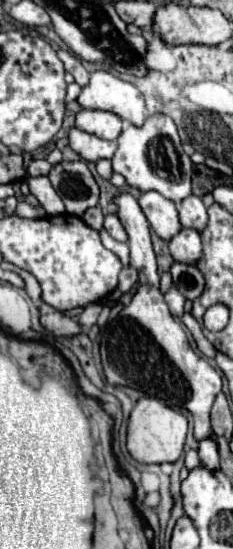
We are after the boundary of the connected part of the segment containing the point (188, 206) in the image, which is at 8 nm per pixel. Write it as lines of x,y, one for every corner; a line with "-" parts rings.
188,196
178,204
178,216
182,226
186,228
196,228
202,230
208,222
208,214
206,214
206,206
202,204
202,200
198,196

